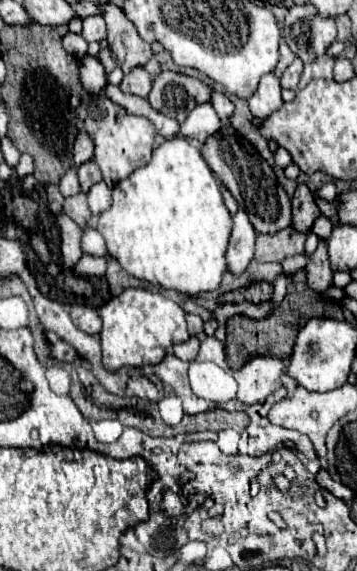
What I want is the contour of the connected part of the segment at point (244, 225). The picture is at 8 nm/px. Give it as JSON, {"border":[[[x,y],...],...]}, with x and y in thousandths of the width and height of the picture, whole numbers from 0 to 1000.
{"border":[[[669,366],[664,377],[653,380],[653,405],[641,415],[641,433],[636,433],[636,475],[653,485],[669,485],[703,461],[714,412],[720,405],[697,391],[686,370]]]}

